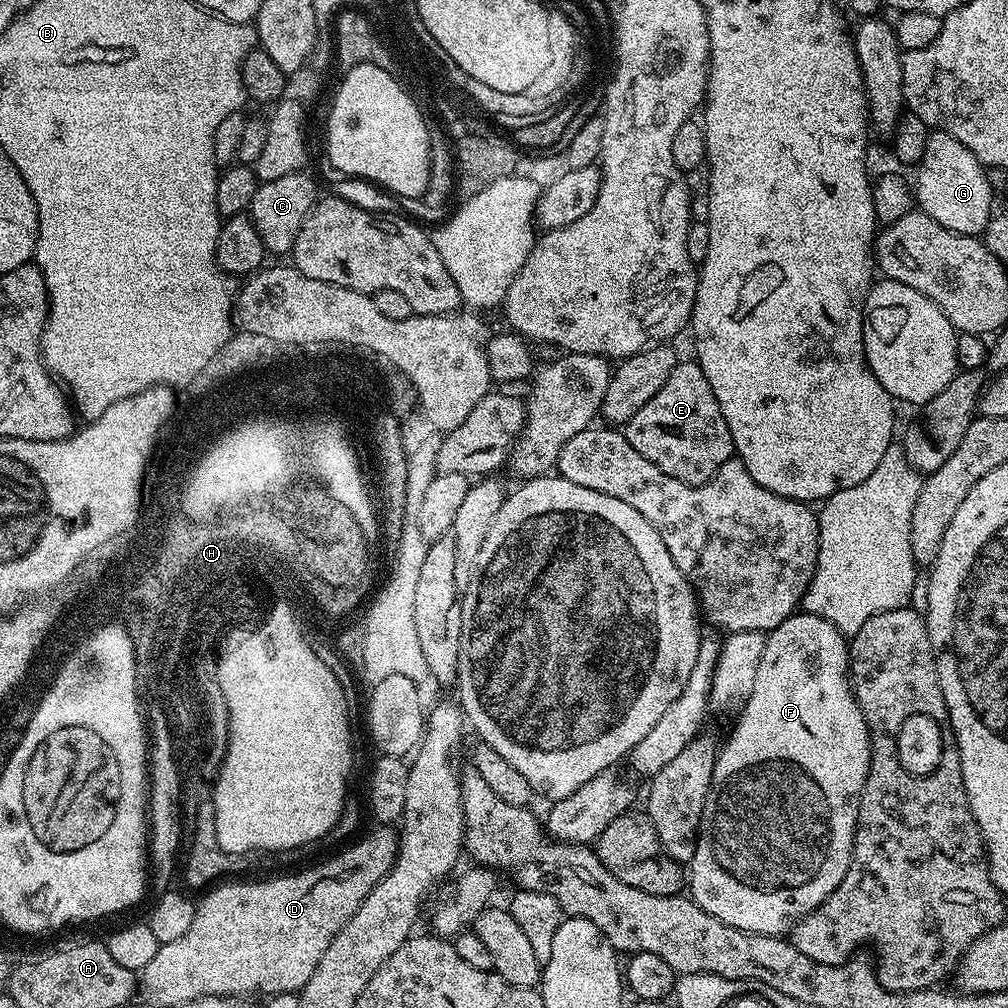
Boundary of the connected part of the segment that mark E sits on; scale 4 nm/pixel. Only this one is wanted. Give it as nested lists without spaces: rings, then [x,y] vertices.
[[[677,363],[670,378],[666,378],[666,386],[662,386],[662,390],[658,390],[658,394],[654,394],[654,398],[650,398],[650,402],[646,402],[646,406],[642,406],[638,414],[628,420],[623,433],[630,446],[634,446],[634,450],[638,450],[642,458],[654,462],[658,470],[662,470],[670,478],[678,478],[684,484],[695,486],[712,479],[723,464],[733,459],[734,449],[730,426],[726,426],[726,418],[722,418],[722,410],[714,398],[714,390],[710,390],[710,382],[706,382],[706,374],[699,363],[691,363]]]

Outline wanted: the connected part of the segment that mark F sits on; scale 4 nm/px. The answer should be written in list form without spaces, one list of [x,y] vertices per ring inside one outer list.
[[[807,614],[787,616],[778,627],[767,633],[752,693],[743,701],[740,710],[740,721],[737,722],[732,737],[725,742],[720,757],[718,755],[715,757],[712,766],[712,785],[700,819],[700,831],[695,839],[694,858],[690,862],[690,888],[692,884],[690,899],[699,908],[706,910],[706,914],[718,918],[726,926],[734,926],[743,932],[780,938],[797,921],[828,901],[828,895],[835,892],[836,887],[840,885],[852,861],[852,843],[856,840],[856,806],[862,786],[868,777],[874,744],[873,741],[868,741],[868,736],[870,737],[868,723],[852,696],[852,685],[848,679],[848,644],[844,633],[820,616]]]

